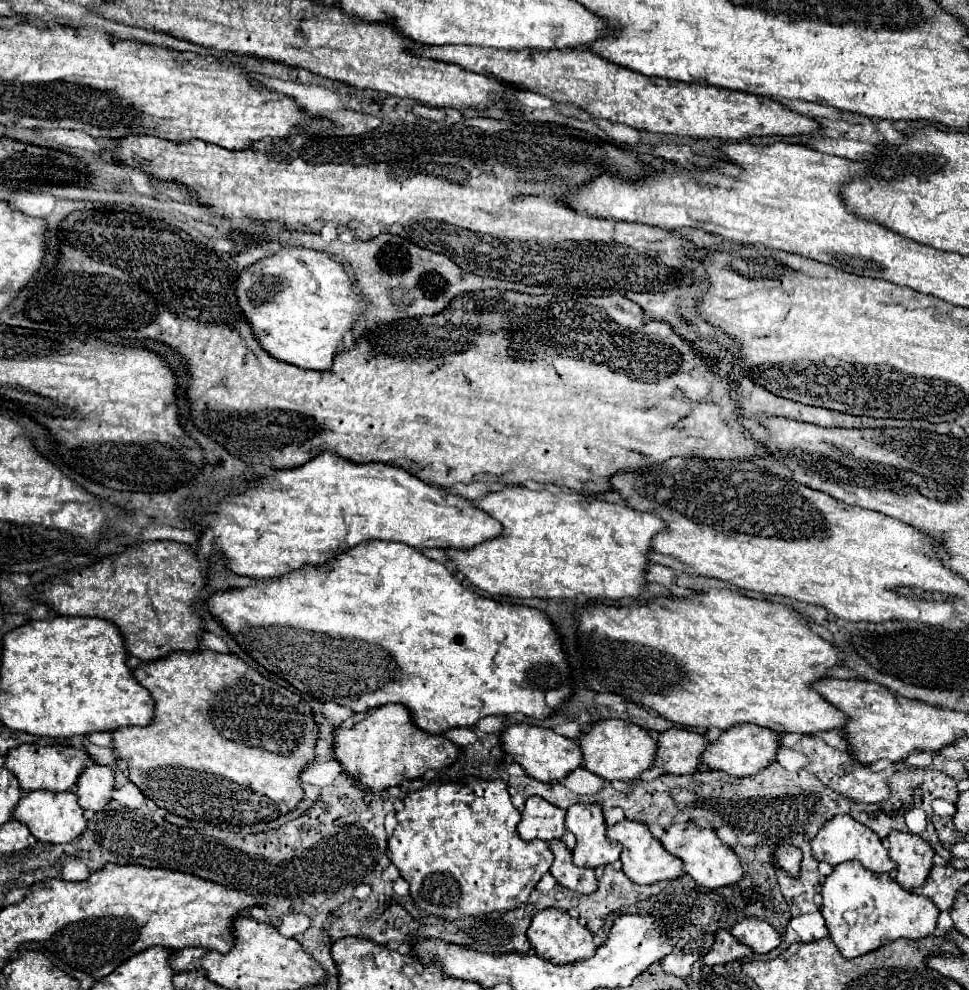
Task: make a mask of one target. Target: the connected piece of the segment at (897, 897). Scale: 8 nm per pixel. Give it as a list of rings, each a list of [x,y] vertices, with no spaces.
[[[843,862],[835,866],[833,874],[829,874],[821,886],[821,896],[821,914],[829,928],[829,936],[837,944],[839,952],[849,960],[899,938],[919,940],[931,936],[939,916],[939,910],[931,900],[903,890],[891,874],[869,872],[857,862]]]

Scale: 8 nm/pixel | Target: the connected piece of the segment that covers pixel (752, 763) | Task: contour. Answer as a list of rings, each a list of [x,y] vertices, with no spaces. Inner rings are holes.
[[[737,724],[737,728],[725,730],[719,736],[719,740],[709,742],[709,746],[701,752],[701,762],[711,770],[721,770],[721,772],[727,772],[729,776],[743,778],[743,776],[757,774],[759,770],[769,766],[775,760],[777,748],[779,748],[777,732],[769,728],[761,728],[757,724]]]

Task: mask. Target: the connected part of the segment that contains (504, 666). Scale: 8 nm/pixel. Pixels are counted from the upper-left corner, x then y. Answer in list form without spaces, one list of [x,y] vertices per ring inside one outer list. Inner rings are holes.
[[[369,540],[361,542],[343,554],[335,556],[333,560],[325,562],[323,566],[303,566],[299,570],[293,570],[285,576],[261,580],[247,588],[229,588],[223,592],[215,592],[205,600],[207,610],[213,618],[219,620],[219,624],[227,630],[227,634],[233,636],[233,640],[267,672],[287,680],[293,688],[297,688],[303,694],[309,694],[321,702],[335,702],[341,706],[351,708],[353,712],[367,712],[371,708],[383,706],[387,702],[403,704],[413,718],[413,724],[417,728],[429,732],[429,734],[443,734],[445,730],[457,728],[457,726],[473,726],[481,718],[489,714],[507,716],[507,714],[525,714],[531,718],[547,718],[553,714],[553,710],[559,708],[561,702],[571,698],[571,678],[569,678],[569,666],[559,642],[559,636],[555,628],[551,626],[549,618],[527,606],[513,606],[513,604],[501,604],[491,598],[483,598],[457,582],[443,564],[425,558],[415,548],[401,544],[401,542],[383,542],[383,540]]]

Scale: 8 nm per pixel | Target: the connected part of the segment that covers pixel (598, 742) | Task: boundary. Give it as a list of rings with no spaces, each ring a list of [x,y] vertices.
[[[599,720],[591,724],[581,736],[579,736],[579,748],[583,752],[583,762],[581,768],[601,776],[603,780],[637,780],[641,772],[645,772],[649,766],[653,766],[655,752],[657,752],[657,742],[649,736],[645,728],[639,728],[631,722],[625,720]]]

